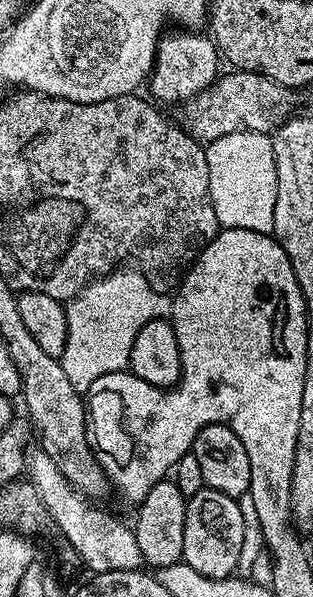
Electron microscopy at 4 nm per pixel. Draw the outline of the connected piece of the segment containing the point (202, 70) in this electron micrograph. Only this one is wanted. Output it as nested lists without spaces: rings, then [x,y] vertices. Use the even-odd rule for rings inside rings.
[[[193,29],[173,30],[177,31],[171,32],[170,35],[169,32],[162,34],[157,41],[157,56],[153,58],[153,70],[147,80],[147,87],[153,90],[152,98],[158,104],[181,103],[185,105],[217,79],[219,52],[217,44],[208,34],[197,35],[201,33]]]

